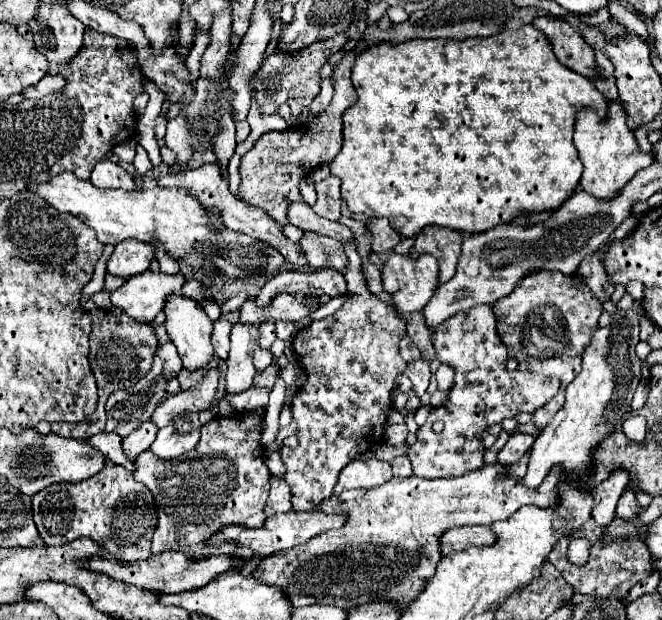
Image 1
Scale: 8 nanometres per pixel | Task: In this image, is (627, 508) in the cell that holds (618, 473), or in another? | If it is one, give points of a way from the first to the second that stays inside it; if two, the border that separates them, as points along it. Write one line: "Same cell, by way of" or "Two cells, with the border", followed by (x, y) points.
Two cells, with the border (616, 517), (616, 507), (619, 498), (623, 495), (623, 492), (628, 487)

